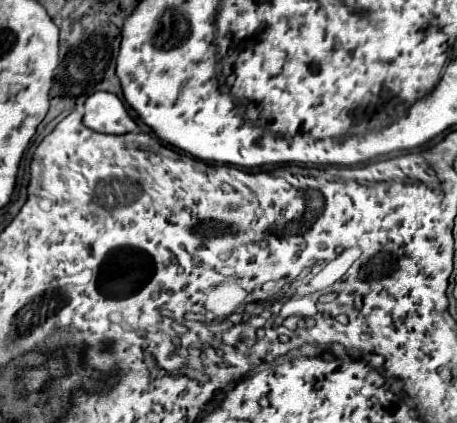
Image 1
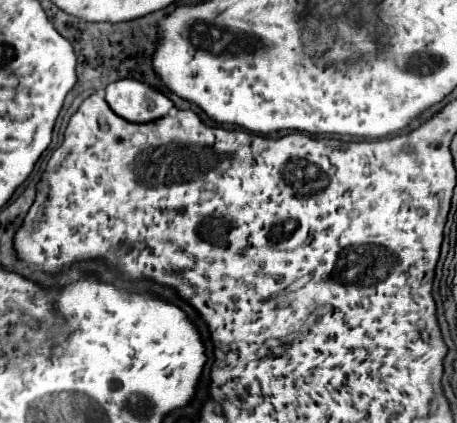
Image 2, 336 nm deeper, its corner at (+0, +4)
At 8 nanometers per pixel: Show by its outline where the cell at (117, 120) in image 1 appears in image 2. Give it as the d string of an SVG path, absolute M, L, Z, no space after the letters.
M120 79L106 87L110 109L130 123L150 123L170 113L174 103L158 89L134 79Z

